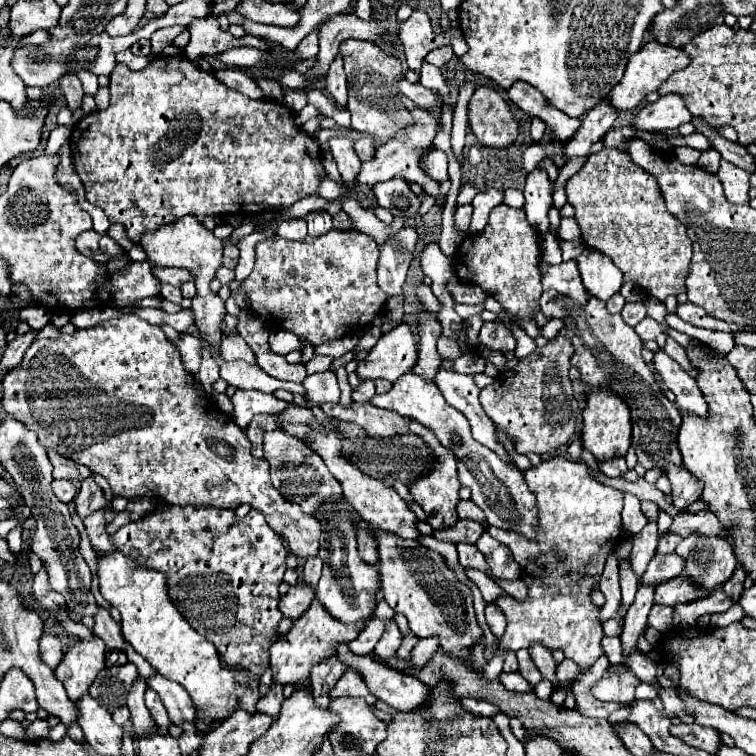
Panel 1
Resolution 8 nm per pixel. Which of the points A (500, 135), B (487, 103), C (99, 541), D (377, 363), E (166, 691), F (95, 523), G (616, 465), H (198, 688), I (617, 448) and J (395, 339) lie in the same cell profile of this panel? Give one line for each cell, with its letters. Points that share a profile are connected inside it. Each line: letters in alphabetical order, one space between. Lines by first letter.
A B
C F
D J
E
G
H
I

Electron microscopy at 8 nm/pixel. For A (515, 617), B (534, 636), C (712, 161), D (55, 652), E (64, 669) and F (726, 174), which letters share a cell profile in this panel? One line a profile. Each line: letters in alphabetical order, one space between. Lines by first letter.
A B
C
D
E
F

